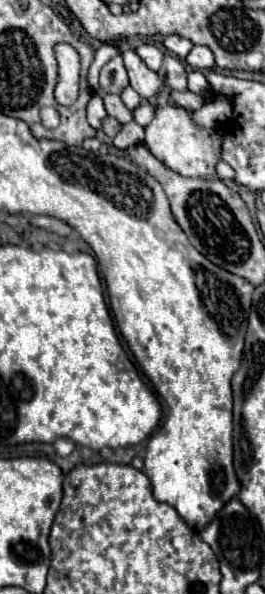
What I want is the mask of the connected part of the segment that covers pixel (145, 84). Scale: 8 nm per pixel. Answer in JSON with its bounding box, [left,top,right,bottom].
[122,50,162,98]

